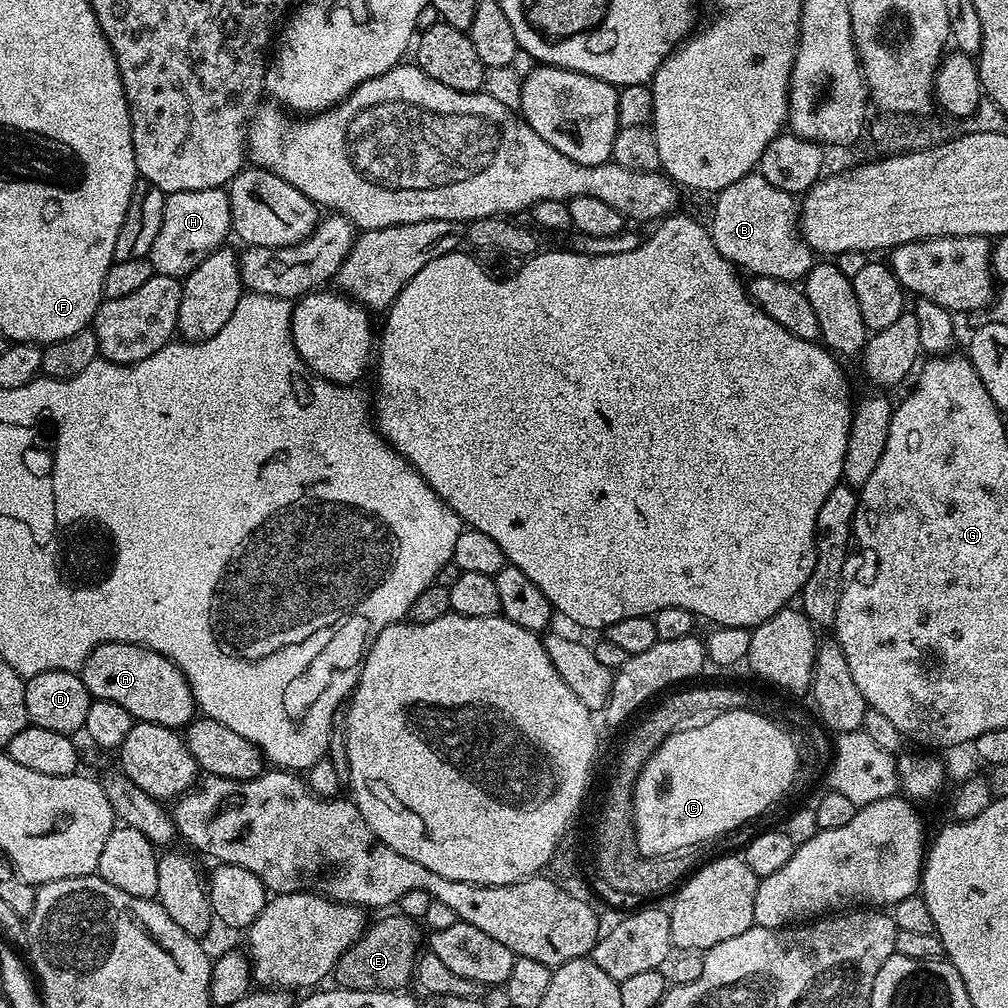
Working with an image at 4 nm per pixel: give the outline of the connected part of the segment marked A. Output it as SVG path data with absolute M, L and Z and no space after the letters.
M100 644L93 648L92 653L84 659L82 669L84 685L88 687L88 693L98 700L118 702L118 706L132 715L133 721L154 722L158 726L183 730L197 715L196 699L192 693L192 687L184 677L184 671L175 662L168 659L161 652L155 652L152 648L144 648L141 644Z

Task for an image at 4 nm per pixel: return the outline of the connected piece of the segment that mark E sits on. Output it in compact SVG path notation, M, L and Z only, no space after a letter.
M384 914L377 924L369 923L359 938L338 958L334 980L339 987L355 992L399 992L414 980L416 961L422 951L421 926L415 919L401 914Z

